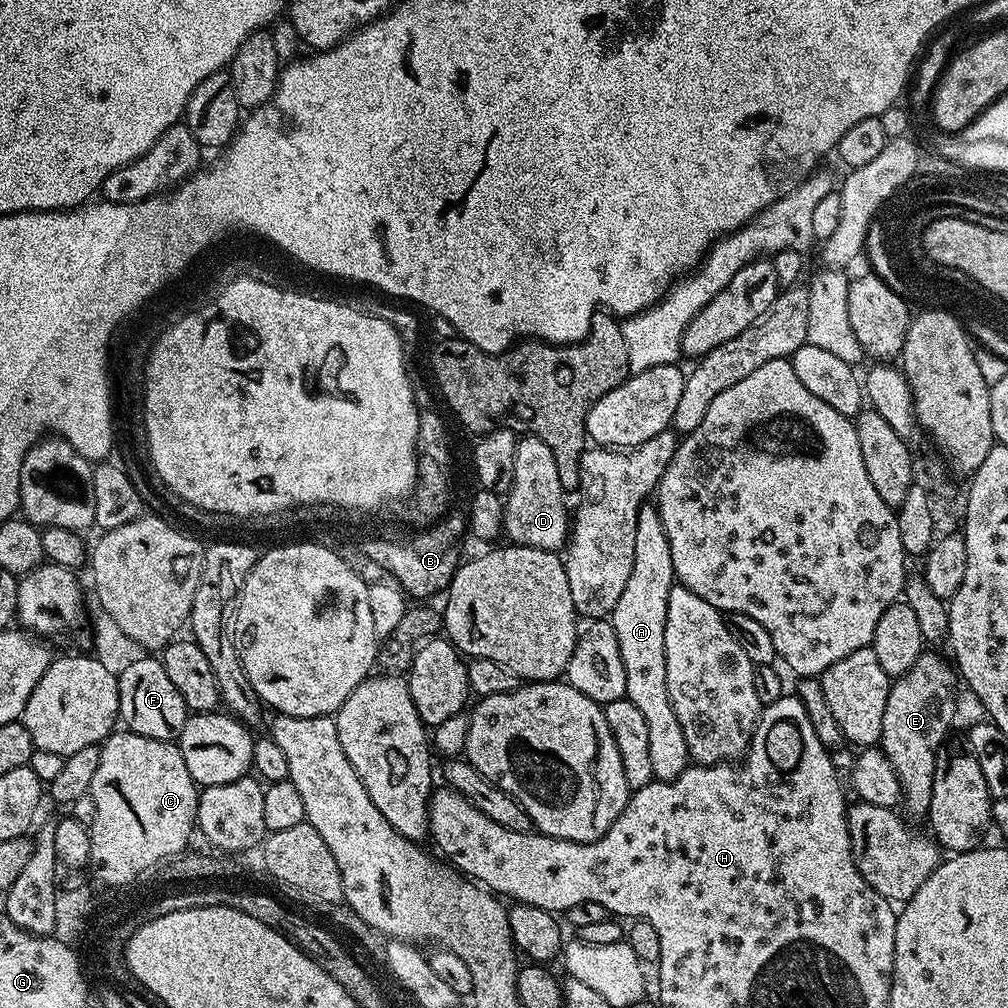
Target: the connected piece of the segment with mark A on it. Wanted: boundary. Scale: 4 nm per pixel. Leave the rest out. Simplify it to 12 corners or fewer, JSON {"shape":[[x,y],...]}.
{"shape":[[660,511],[638,514],[610,619],[658,780],[690,767],[666,682],[674,583]]}

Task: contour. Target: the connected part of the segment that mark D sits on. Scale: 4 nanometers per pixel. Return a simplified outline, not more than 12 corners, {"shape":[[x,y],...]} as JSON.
{"shape":[[516,441],[503,535],[559,553],[570,508],[550,446]]}

